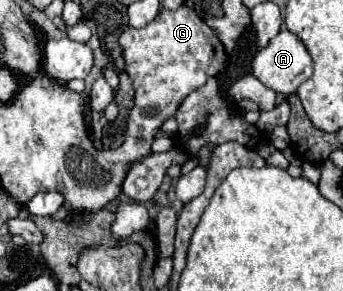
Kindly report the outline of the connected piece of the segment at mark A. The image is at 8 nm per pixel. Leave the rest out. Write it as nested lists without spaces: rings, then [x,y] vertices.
[[[283,28],[275,38],[269,40],[265,48],[259,50],[259,54],[253,60],[253,76],[259,78],[267,88],[275,90],[277,94],[295,94],[295,90],[313,74],[313,60],[305,48],[305,44],[299,40],[297,34]]]

